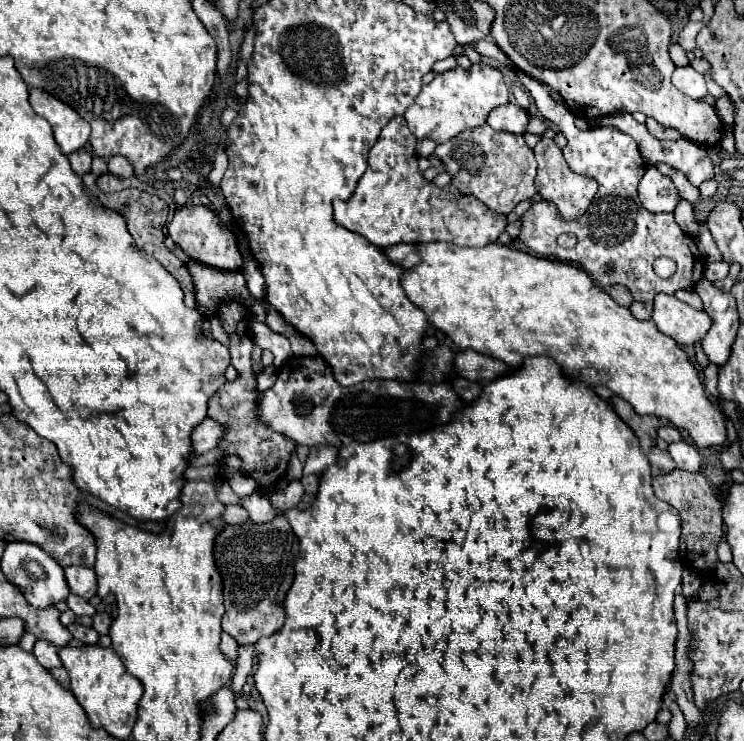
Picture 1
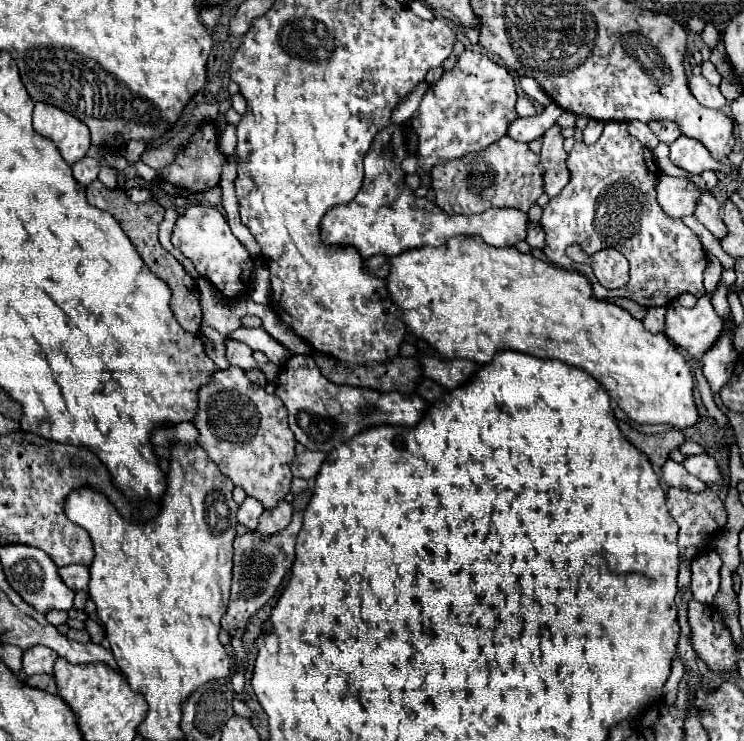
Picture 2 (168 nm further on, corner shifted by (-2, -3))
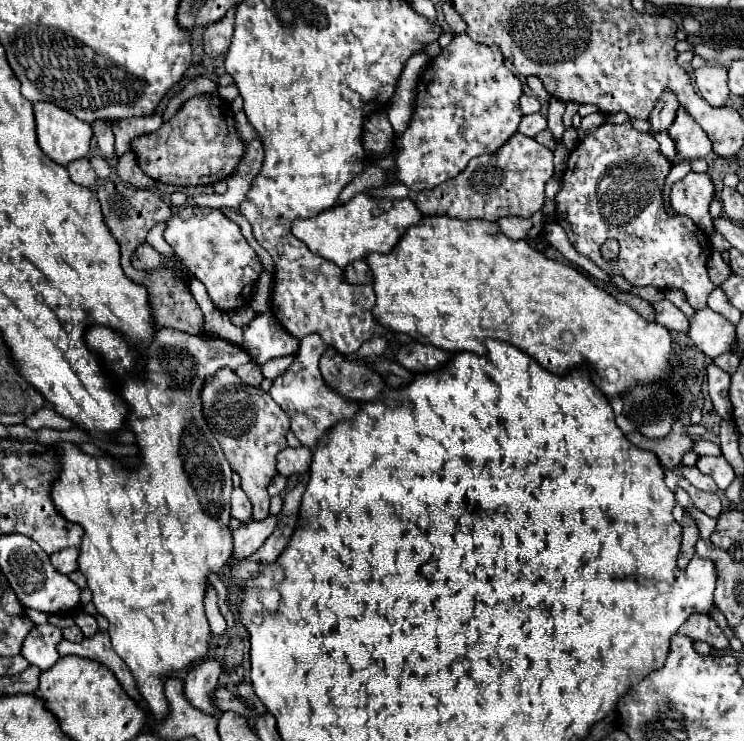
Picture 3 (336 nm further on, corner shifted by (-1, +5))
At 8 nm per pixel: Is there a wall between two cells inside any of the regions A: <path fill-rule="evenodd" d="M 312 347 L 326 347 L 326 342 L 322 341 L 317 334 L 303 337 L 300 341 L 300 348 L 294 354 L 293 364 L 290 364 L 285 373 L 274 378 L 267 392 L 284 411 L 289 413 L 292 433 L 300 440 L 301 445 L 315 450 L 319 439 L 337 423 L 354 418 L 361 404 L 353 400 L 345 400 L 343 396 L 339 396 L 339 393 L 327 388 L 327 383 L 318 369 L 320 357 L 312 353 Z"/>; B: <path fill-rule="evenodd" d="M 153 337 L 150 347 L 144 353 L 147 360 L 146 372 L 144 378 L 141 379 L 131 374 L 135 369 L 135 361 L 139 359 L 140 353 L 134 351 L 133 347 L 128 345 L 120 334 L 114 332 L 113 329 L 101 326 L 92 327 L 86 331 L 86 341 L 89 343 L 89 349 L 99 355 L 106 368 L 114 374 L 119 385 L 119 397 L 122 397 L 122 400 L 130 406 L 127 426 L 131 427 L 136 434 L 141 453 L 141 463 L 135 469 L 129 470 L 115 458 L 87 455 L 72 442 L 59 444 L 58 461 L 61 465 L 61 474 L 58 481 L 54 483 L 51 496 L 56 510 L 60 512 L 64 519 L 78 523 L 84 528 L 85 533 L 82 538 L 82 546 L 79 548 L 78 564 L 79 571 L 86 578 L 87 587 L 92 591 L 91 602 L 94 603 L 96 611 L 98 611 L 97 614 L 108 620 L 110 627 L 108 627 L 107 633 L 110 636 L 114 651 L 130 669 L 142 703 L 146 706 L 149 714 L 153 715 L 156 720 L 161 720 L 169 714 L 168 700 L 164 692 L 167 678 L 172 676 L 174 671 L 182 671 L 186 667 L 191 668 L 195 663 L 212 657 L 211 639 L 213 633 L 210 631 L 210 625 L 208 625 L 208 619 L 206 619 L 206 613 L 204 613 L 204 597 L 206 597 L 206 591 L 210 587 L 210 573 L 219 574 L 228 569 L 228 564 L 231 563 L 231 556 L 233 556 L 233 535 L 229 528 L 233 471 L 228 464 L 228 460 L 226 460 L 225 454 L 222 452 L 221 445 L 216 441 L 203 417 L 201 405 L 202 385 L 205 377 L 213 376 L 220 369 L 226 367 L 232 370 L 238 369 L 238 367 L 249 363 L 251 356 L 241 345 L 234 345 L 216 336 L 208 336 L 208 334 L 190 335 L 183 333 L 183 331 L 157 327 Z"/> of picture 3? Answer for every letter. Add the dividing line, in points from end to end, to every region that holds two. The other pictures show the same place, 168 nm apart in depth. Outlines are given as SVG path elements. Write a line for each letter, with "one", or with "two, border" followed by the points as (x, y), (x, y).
A: one
B: one

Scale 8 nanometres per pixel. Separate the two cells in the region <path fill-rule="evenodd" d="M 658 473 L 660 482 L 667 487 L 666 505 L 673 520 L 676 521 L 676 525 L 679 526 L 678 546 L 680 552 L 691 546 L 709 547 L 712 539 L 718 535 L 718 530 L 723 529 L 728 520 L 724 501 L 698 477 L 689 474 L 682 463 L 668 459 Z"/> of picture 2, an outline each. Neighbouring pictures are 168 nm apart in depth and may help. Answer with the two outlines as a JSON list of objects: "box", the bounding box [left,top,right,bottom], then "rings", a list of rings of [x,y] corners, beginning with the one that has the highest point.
[{"box":[658,459,708,493],"rings":[[[668,459],[658,473],[660,482],[667,488],[676,487],[693,493],[701,493],[708,488],[698,477],[689,474],[682,463],[676,463],[672,459]]]},{"box":[666,487,728,552],"rings":[[[676,487],[667,488],[666,505],[673,520],[676,521],[676,525],[679,526],[678,546],[680,552],[691,546],[709,547],[712,539],[718,535],[718,530],[723,529],[728,520],[724,501],[711,488],[707,488],[701,493],[693,493]]]}]

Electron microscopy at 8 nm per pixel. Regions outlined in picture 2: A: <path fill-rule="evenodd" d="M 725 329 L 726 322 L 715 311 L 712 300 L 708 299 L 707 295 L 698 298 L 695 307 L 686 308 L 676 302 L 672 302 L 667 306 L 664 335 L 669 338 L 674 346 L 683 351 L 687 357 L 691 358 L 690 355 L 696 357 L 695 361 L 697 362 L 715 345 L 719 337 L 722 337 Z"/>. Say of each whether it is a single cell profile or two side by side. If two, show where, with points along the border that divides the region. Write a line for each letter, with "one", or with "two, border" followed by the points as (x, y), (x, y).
A: one

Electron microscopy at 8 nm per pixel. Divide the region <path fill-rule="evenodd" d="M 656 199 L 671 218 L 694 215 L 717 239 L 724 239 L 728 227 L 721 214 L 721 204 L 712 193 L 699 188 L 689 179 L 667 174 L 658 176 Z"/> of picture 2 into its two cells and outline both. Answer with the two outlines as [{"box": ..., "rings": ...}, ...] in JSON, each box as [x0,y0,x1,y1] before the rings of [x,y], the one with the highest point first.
[{"box":[656,176,700,218],"rings":[[[658,176],[656,199],[664,213],[671,218],[694,215],[700,200],[700,188],[682,177]]]},{"box":[694,188,728,239],"rings":[[[700,188],[700,200],[694,216],[706,227],[717,239],[724,239],[728,233],[728,227],[721,214],[721,204],[717,202],[712,193]]]}]

